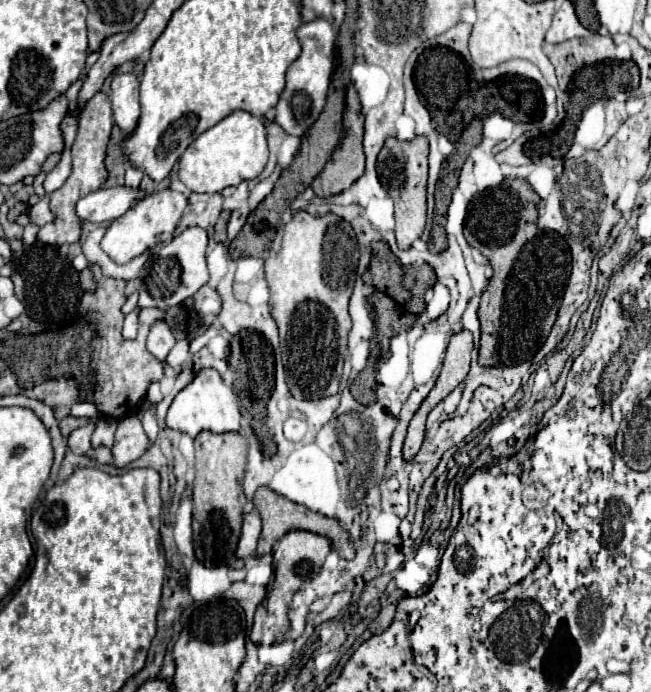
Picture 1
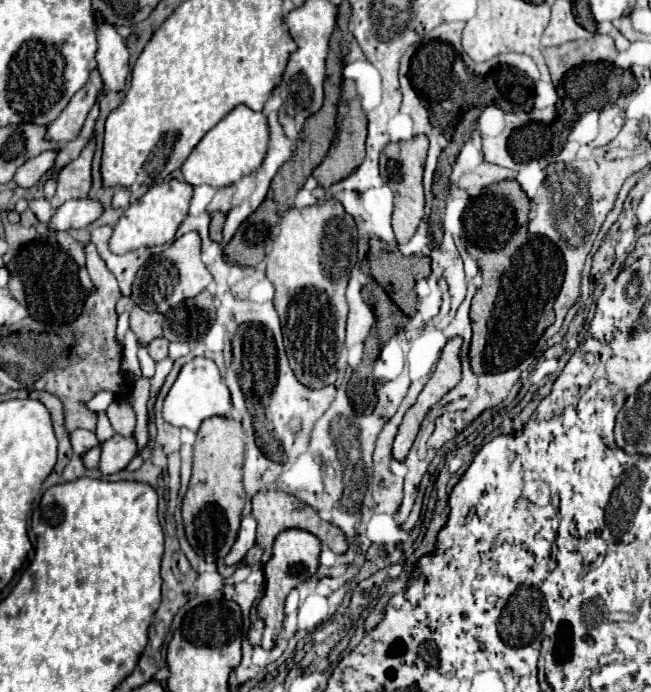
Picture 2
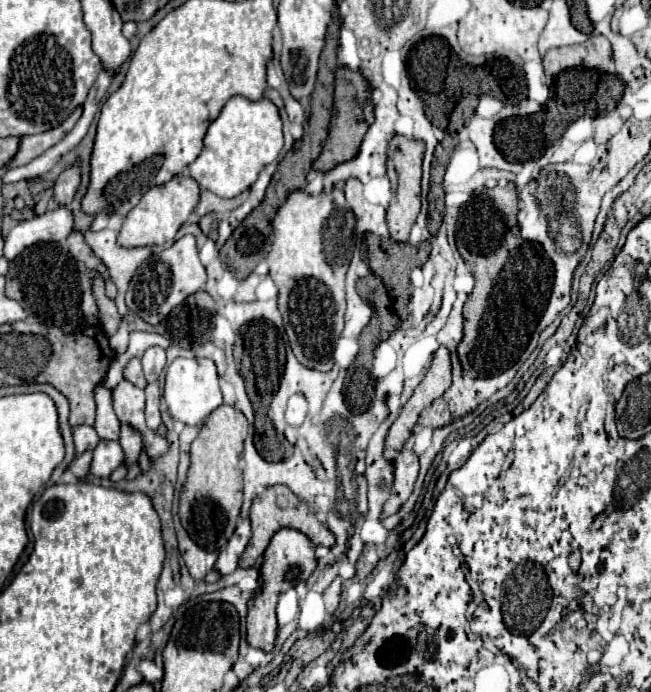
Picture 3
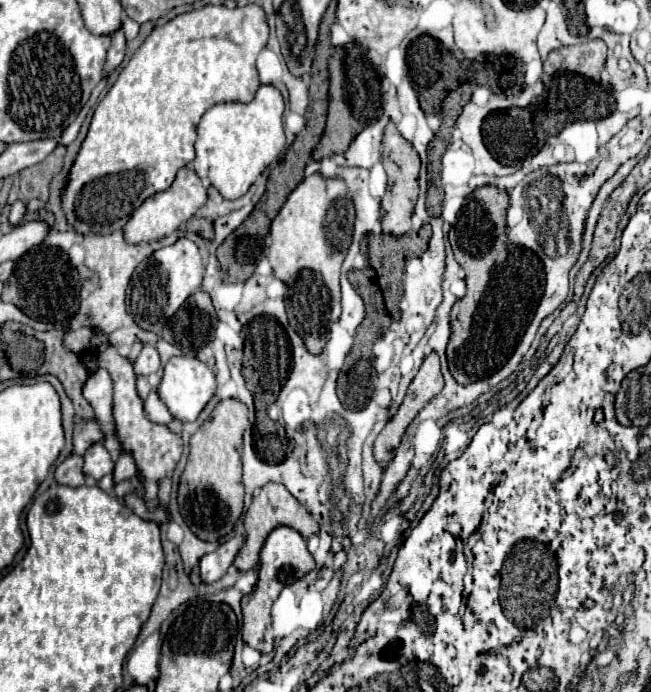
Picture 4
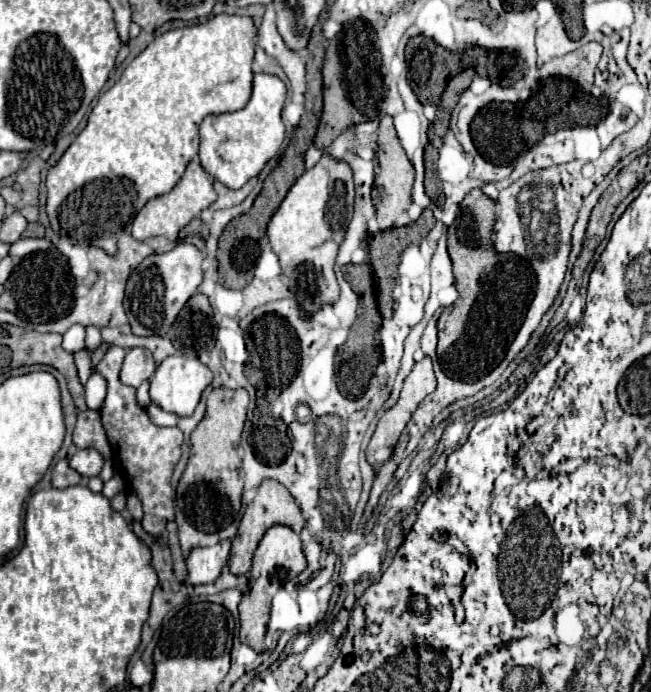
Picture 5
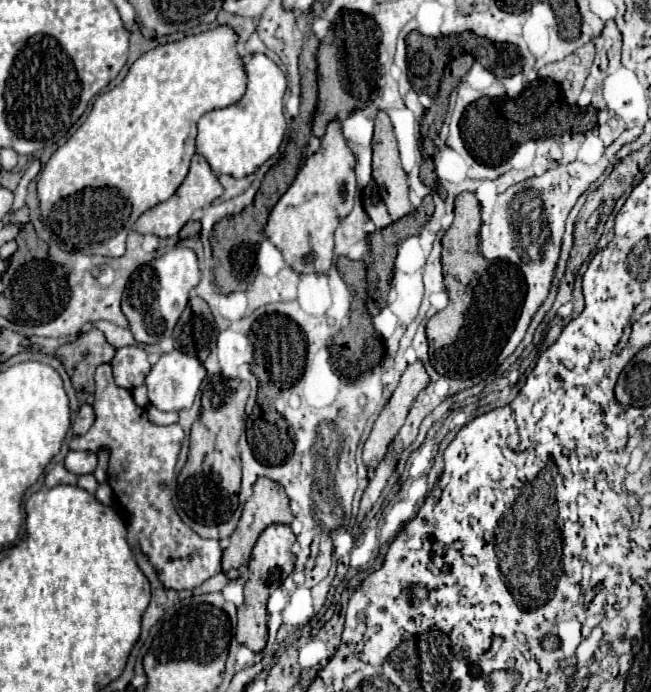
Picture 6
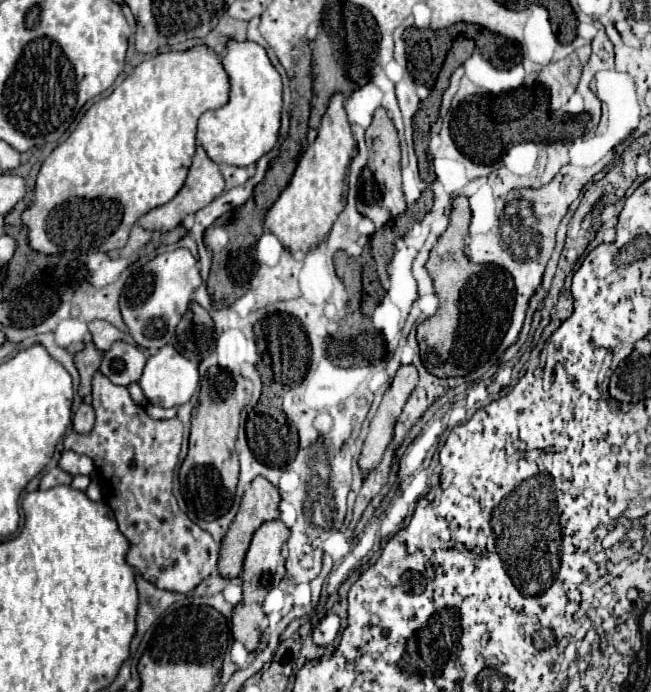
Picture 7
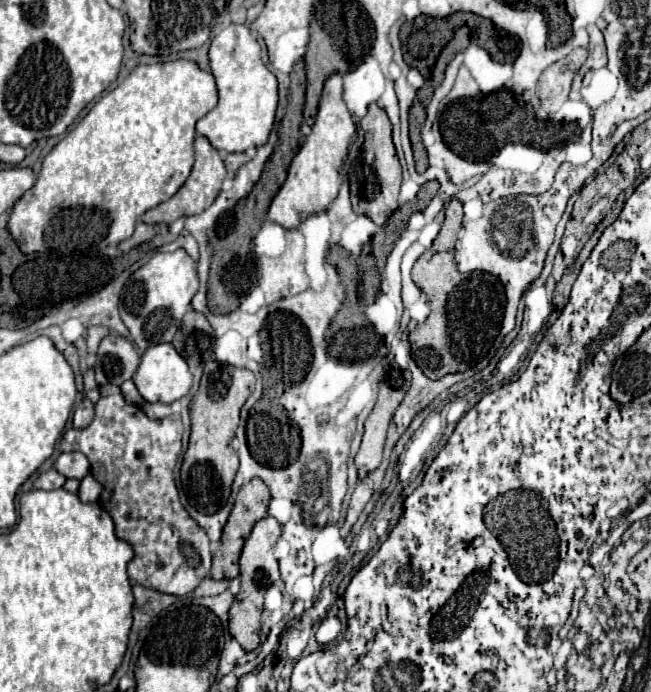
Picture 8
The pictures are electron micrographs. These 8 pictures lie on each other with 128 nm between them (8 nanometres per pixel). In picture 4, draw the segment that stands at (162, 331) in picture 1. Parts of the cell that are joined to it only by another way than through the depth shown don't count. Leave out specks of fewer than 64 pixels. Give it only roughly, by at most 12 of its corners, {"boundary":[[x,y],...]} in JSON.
{"boundary":[[144,344],[134,362],[136,376],[148,376],[160,368],[156,348]]}

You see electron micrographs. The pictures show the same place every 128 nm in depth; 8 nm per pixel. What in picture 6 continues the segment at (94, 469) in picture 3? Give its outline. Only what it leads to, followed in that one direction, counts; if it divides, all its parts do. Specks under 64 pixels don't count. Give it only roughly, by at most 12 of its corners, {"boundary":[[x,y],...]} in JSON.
{"boundary":[[70,450],[64,466],[68,472],[92,474],[96,454]]}

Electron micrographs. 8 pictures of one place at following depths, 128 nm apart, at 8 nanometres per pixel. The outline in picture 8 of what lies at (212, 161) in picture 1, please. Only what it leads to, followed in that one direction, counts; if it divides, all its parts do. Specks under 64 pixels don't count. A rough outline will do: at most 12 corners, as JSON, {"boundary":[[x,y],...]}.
{"boundary":[[248,24],[208,50],[218,106],[196,132],[220,152],[268,140],[276,76]]}

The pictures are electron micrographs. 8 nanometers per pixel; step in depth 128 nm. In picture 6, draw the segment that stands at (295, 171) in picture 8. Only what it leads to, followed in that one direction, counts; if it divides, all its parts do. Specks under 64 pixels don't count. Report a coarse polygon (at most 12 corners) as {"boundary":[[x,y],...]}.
{"boundary":[[326,128],[272,208],[266,238],[296,272],[326,272],[352,210],[356,158]]}

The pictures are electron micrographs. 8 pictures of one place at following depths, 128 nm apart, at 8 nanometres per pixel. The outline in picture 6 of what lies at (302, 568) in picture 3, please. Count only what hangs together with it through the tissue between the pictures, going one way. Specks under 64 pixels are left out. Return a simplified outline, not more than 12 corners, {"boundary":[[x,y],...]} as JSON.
{"boundary":[[270,524],[248,562],[236,640],[266,646],[266,600],[294,568],[294,532]]}

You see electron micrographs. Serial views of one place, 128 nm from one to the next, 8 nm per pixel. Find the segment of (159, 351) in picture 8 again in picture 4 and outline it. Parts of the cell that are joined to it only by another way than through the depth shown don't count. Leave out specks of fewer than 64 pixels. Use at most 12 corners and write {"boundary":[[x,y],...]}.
{"boundary":[[196,356],[170,358],[158,396],[194,422],[216,392]]}

